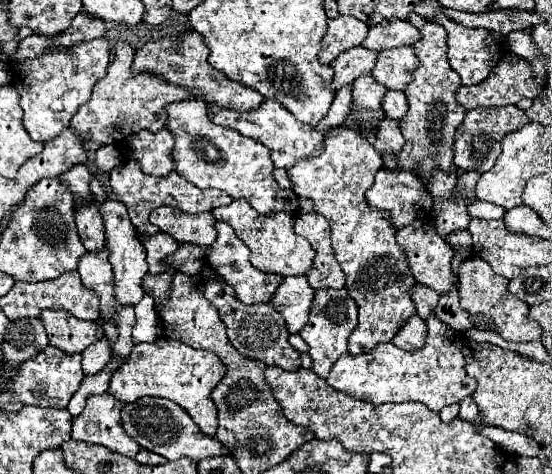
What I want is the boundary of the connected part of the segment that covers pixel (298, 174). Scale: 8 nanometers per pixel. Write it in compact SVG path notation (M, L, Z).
M332 127L328 129L324 137L324 151L318 157L298 161L292 169L288 169L288 175L294 183L294 193L298 197L308 197L314 201L314 207L320 215L324 215L332 227L332 249L336 253L336 259L346 275L346 291L358 305L358 327L354 329L348 351L358 355L372 351L378 343L388 343L396 335L396 331L404 325L404 321L416 313L414 303L410 299L410 289L416 283L412 277L412 271L408 269L408 263L404 259L404 251L396 245L396 229L390 229L388 215L384 211L372 209L366 201L366 191L372 187L376 171L382 167L380 155L372 147L372 143L366 137L360 137L350 127Z

